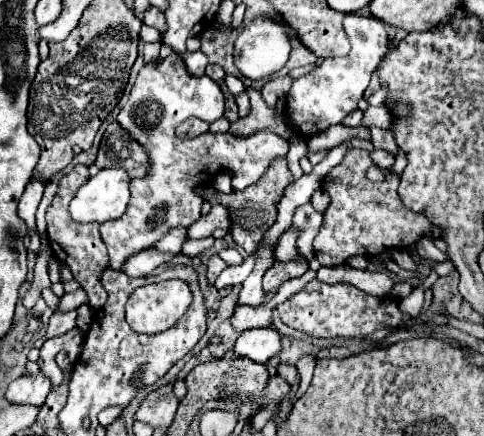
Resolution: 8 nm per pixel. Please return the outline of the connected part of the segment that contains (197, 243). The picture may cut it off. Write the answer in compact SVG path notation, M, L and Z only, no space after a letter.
M213 236L204 239L189 239L184 243L182 247L182 253L189 257L193 258L197 256L199 253L203 252L206 249L210 249L215 242Z

